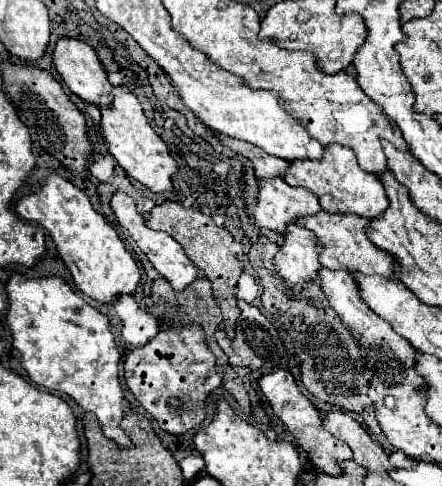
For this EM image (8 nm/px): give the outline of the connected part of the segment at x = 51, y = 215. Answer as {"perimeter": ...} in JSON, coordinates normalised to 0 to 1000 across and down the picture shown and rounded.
{"perimeter":[[[115,354],[88,383],[84,399],[61,399],[38,412],[38,440],[57,453],[93,461],[120,490],[133,527],[165,564],[183,601],[224,621],[251,621],[265,605],[301,605],[319,564],[310,539],[287,519],[260,469],[210,432],[201,403],[170,379]]]}

